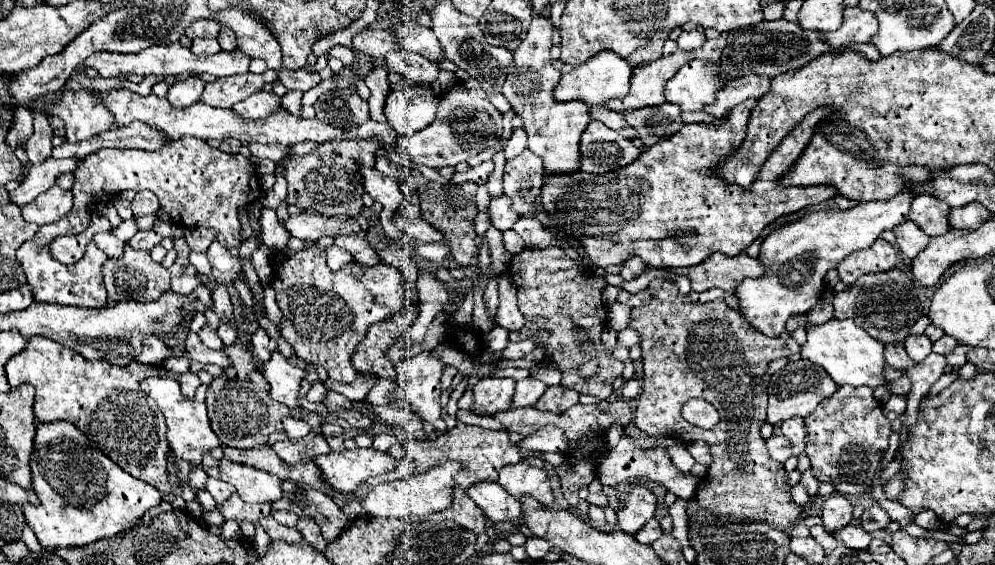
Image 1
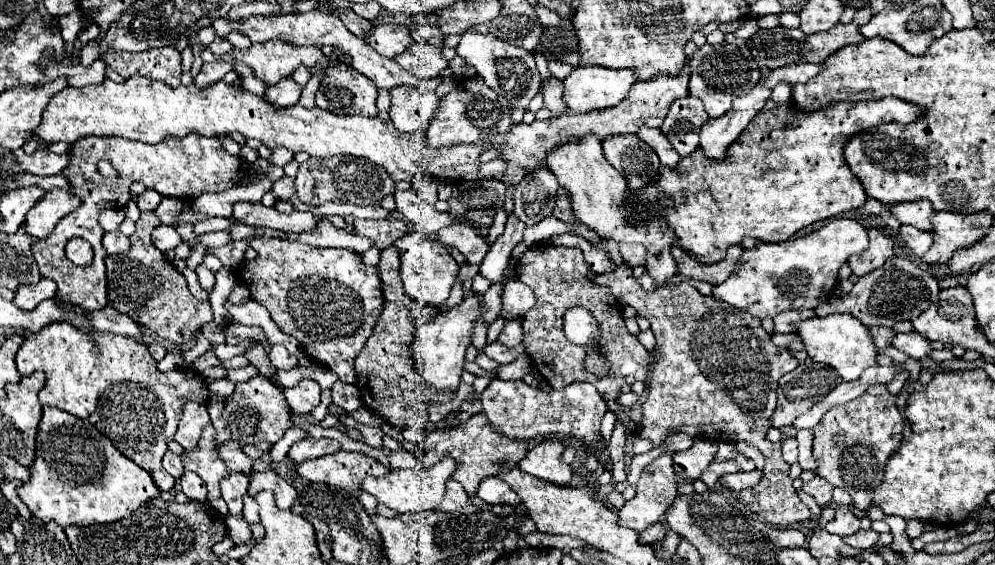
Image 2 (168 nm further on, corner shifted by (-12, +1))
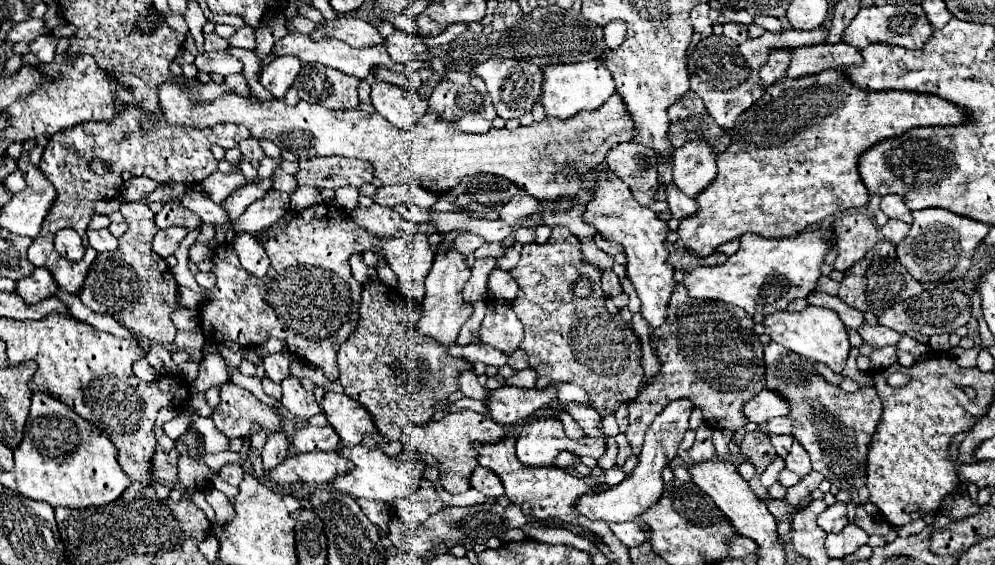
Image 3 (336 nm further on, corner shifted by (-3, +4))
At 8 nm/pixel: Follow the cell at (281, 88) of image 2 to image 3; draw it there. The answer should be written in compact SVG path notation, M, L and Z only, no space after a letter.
M278 56L274 62L270 62L264 72L262 72L262 86L274 96L274 98L282 98L288 88L292 86L296 74L298 74L298 66L300 60L294 56Z

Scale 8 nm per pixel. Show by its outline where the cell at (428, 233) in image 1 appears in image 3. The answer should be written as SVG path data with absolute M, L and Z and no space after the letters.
M464 232L464 234L456 236L454 244L456 244L456 248L458 248L462 254L472 254L474 250L478 250L478 248L484 244L484 240L482 240L482 236L474 236L474 234L470 234L470 232Z

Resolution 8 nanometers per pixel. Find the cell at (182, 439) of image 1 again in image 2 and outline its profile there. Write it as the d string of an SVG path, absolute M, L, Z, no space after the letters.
M183 401L181 417L179 417L179 429L175 433L175 441L185 449L185 451L195 451L201 439L203 429L211 425L209 419L209 409L203 403L195 401Z

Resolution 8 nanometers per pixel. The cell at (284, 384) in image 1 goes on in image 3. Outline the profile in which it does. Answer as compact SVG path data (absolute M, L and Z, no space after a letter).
M288 376L282 382L282 394L284 394L282 396L282 406L290 414L294 414L294 416L298 416L302 420L308 420L310 416L322 412L320 406L318 406L318 402L316 402L316 398L314 398L314 394L312 392L306 392L302 388L300 380L294 378L294 376Z

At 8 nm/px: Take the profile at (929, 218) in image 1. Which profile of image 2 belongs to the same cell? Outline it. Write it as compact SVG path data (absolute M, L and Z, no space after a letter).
M927 199L913 203L899 203L895 207L891 205L891 211L899 219L899 223L913 225L921 231L931 231L931 215L935 213L935 209L931 207L931 203L927 203Z

